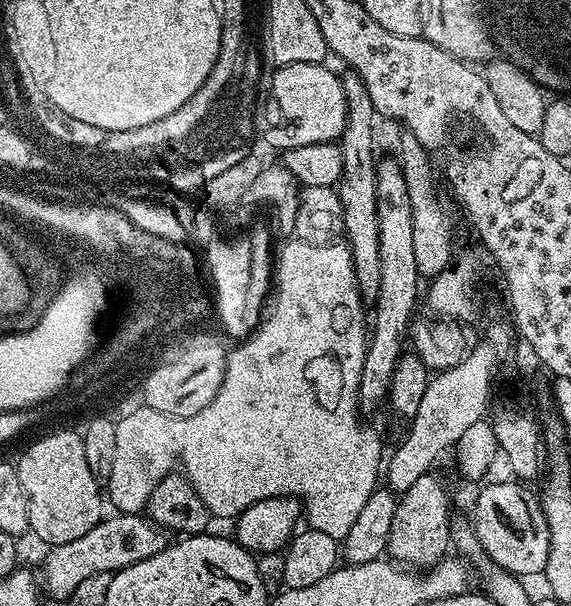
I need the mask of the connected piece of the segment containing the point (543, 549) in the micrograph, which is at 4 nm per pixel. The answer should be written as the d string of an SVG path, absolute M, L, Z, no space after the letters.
M512 482L483 485L488 487L481 488L475 499L473 526L483 551L494 563L501 565L501 569L520 577L539 577L545 569L545 561L549 561L549 525L545 525L536 492L526 491L522 482Z

